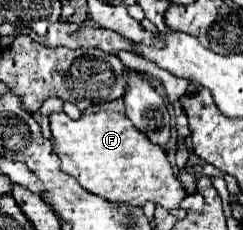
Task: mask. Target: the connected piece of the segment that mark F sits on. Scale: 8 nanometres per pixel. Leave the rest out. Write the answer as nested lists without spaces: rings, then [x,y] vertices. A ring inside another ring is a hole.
[[[101,111],[101,113],[85,113],[79,121],[69,119],[65,113],[53,113],[51,117],[51,133],[53,133],[53,151],[61,159],[61,169],[77,179],[77,183],[93,195],[99,195],[113,203],[129,203],[135,207],[143,207],[147,201],[161,205],[165,209],[177,209],[183,197],[187,195],[181,181],[175,177],[167,153],[163,147],[151,143],[123,113],[117,111]]]

